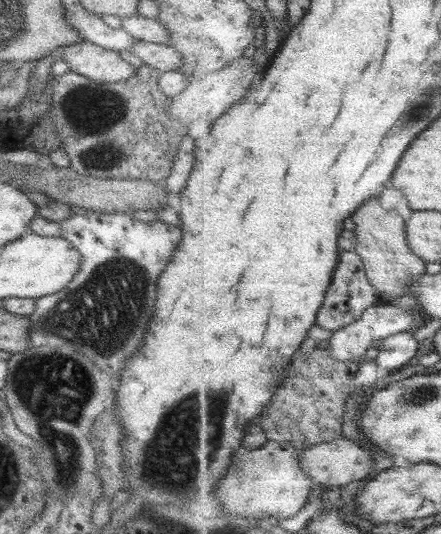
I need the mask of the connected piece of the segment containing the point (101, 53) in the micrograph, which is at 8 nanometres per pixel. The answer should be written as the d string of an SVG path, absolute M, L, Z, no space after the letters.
M83 40L64 47L61 59L69 65L71 72L98 83L124 81L136 71L135 67L119 57L117 51Z

